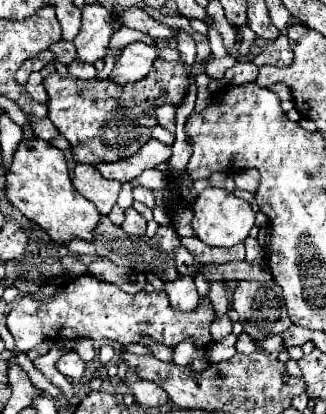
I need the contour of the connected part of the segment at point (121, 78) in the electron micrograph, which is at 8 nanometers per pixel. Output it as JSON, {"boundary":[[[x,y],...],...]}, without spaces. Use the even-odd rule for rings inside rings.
{"boundary":[[[131,42],[123,48],[121,56],[117,58],[111,78],[115,78],[115,82],[121,82],[121,84],[141,80],[151,70],[157,58],[159,58],[159,52],[153,44]]]}

